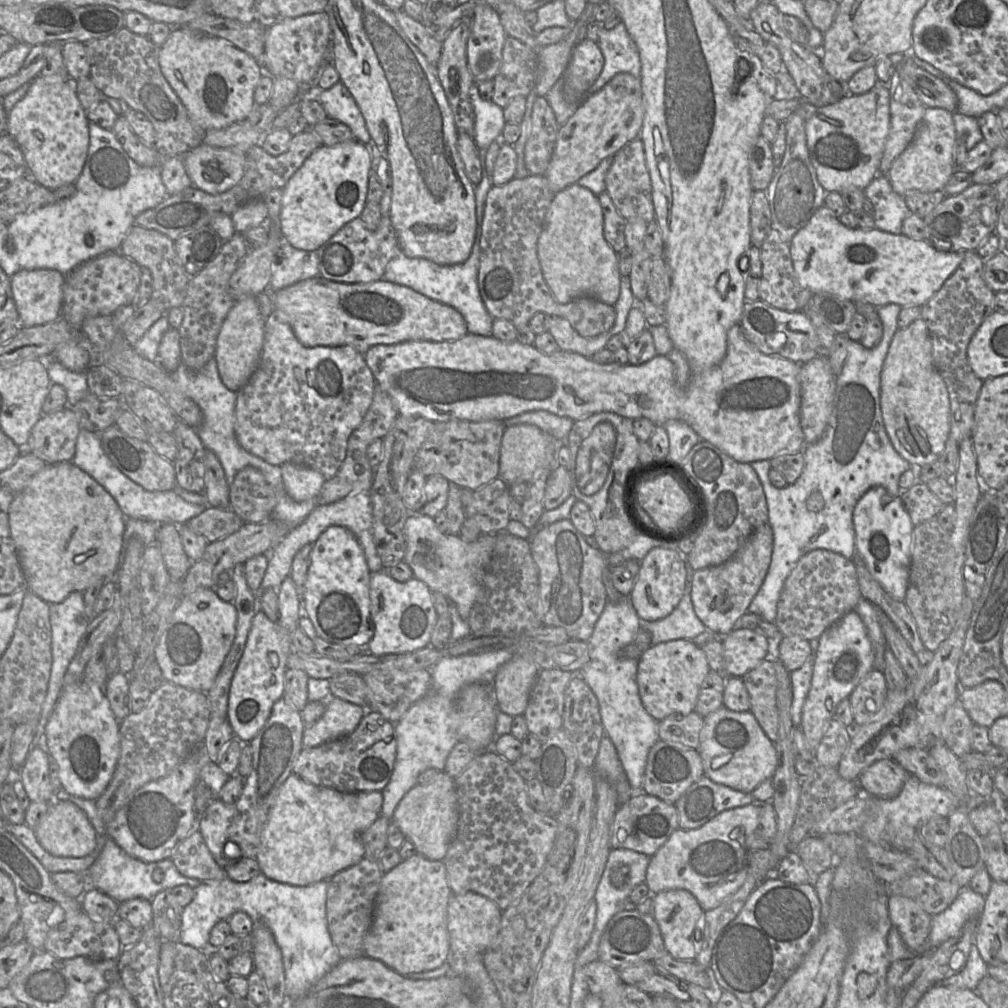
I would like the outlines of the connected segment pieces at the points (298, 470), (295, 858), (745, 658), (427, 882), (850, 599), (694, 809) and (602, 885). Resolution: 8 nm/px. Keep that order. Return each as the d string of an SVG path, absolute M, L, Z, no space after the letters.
M294 463L281 465L281 473L287 494L297 502L316 498L326 480L317 470Z
M291 773L280 786L261 832L256 855L261 872L270 880L295 886L308 886L321 880L329 880L364 858L362 835L380 816L382 803L380 791L341 792L311 784Z
M733 629L722 640L726 676L742 678L773 651L769 640L750 629Z
M417 853L402 860L382 876L373 922L363 941L364 954L401 975L434 970L446 963L451 956L447 909L452 895L442 860L430 860Z
M815 549L805 554L787 577L774 624L784 636L819 639L828 627L852 611L861 598L854 561L829 550Z
M703 776L673 804L678 812L679 828L702 827L723 811L753 804L752 794L717 784Z
M626 848L611 849L608 860L596 889L594 902L597 907L595 930L604 931L609 920L618 912L625 910L625 901L632 890L645 883L650 857Z

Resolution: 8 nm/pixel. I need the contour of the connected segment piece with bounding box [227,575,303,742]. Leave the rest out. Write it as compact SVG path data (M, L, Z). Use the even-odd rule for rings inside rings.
M287 576L278 588L279 619L272 622L260 610L252 620L243 654L232 677L227 719L235 738L250 742L270 717L274 703L284 694L287 658L292 652L291 634L299 627L302 602L291 576Z

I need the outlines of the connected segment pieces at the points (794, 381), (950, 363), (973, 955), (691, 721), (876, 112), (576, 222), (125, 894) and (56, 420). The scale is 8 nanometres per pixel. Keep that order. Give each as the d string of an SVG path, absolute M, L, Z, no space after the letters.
M735 324L728 332L727 353L720 364L699 375L692 375L686 386L681 386L675 376L675 367L669 358L656 355L648 362L641 365L619 363L598 364L593 359L583 355L557 350L552 354L539 351L534 345L524 345L519 341L503 342L495 337L479 336L467 333L464 337L454 341L432 342L432 341L408 341L393 345L378 344L368 349L364 359L369 367L377 385L392 398L398 415L403 417L420 416L432 422L445 422L450 420L464 420L480 422L487 420L505 421L517 415L530 411L547 411L552 414L567 417L574 421L585 419L599 412L613 412L631 420L647 418L656 426L664 425L669 420L680 420L687 423L698 435L712 445L719 448L728 456L741 463L752 463L759 460L770 460L777 455L795 454L802 452L805 447L804 433L801 427L801 364L782 357L765 355L758 350L746 337L742 326Z
M965 251L963 259L954 273L944 282L940 290L921 307L924 319L932 340L933 361L942 376L950 398L950 433L949 438L960 443L963 439L973 437L975 427L975 410L983 380L971 368L967 357L967 348L971 338L983 321L995 310L995 292L986 284L983 277L984 259L977 251Z
M973 942L962 970L937 985L975 991L979 981L988 975L987 969L988 965L981 958Z
M695 712L671 715L658 722L659 737L663 741L697 750L703 721L704 717Z
M877 83L864 94L846 94L832 105L818 108L806 123L806 140L819 183L829 192L855 186L865 189L879 173L890 130L890 91Z
M575 183L554 194L537 241L537 254L544 280L558 303L567 304L583 296L611 306L617 302L621 279L618 256L604 238L603 222L603 211L598 197L589 189Z
M105 837L104 846L96 860L85 872L89 885L101 890L118 903L142 898L151 901L162 890L172 889L179 885L188 885L195 889L201 880L183 876L171 859L157 862L144 862L127 854L110 837Z
M71 407L43 414L29 432L25 451L47 464L72 462L80 426Z

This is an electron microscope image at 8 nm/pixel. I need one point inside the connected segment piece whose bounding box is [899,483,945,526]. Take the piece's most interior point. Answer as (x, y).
(921, 504)

